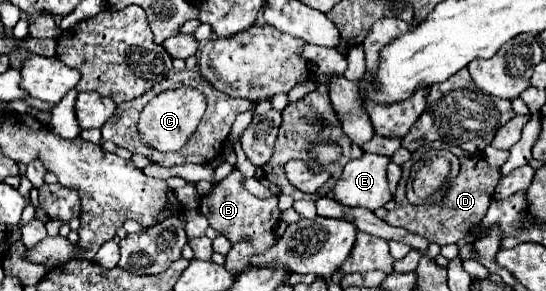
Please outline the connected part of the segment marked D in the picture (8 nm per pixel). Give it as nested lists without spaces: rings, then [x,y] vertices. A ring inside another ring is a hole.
[[[461,150],[457,156],[461,162],[461,170],[453,178],[449,188],[445,190],[445,198],[441,204],[429,204],[429,202],[419,204],[419,206],[409,204],[409,200],[405,198],[405,178],[401,178],[397,192],[395,192],[397,206],[383,218],[383,222],[391,224],[391,226],[401,226],[413,234],[421,234],[429,242],[437,242],[441,246],[463,240],[463,236],[467,236],[471,226],[477,224],[485,216],[485,212],[493,200],[493,190],[501,178],[501,170],[489,166],[481,154],[467,154]]]

